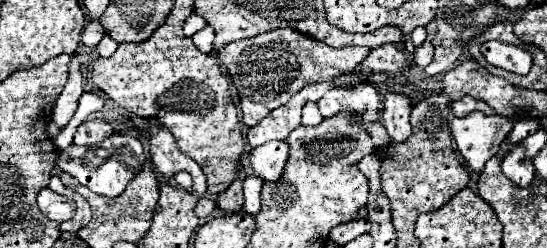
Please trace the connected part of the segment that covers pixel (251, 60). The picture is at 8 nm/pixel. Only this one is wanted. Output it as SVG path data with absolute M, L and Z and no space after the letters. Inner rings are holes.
M286 27L226 45L218 53L218 63L226 69L226 73L232 77L232 83L236 85L242 109L242 123L246 127L254 127L272 109L288 103L290 97L298 93L302 87L310 83L332 81L346 73L354 73L368 55L368 47L334 49L324 45L322 41L316 41L308 35L302 35Z

